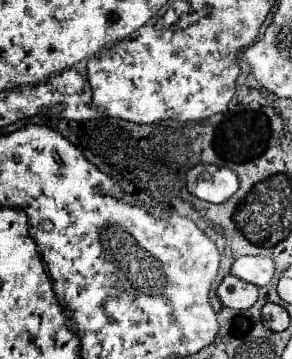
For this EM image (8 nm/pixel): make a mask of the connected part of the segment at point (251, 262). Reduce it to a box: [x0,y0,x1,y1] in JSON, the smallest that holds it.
[231,257,275,287]

